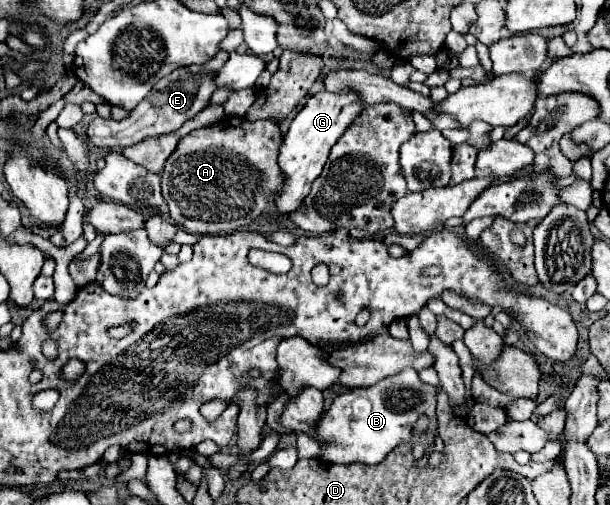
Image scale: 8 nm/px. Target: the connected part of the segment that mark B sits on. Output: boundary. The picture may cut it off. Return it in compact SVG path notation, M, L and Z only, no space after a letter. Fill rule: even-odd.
M405 369L393 377L387 377L371 387L347 391L331 403L329 411L317 423L317 443L321 447L319 459L335 465L349 465L349 463L363 463L363 465L377 465L393 451L399 443L413 443L415 459L423 457L423 447L433 441L435 433L435 393L437 387L421 383L413 369ZM425 413L429 415L429 437L427 439L413 439L411 429L417 423L417 417Z

